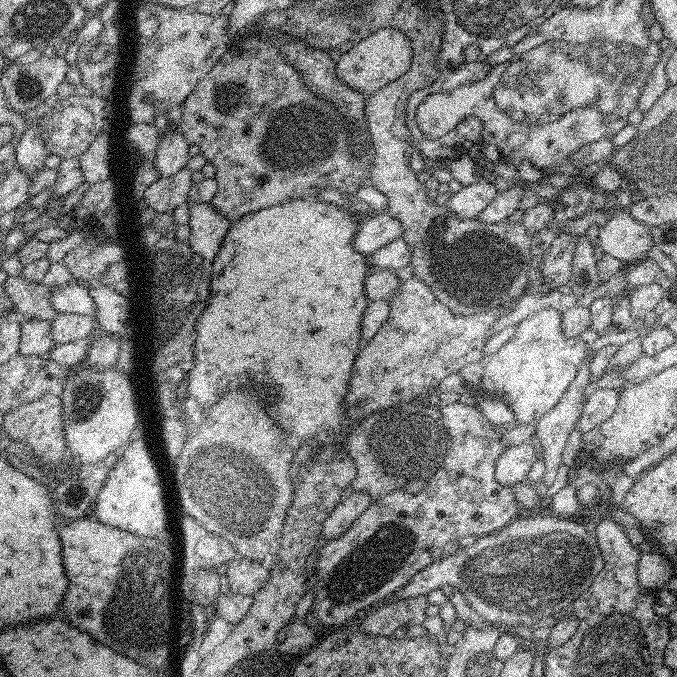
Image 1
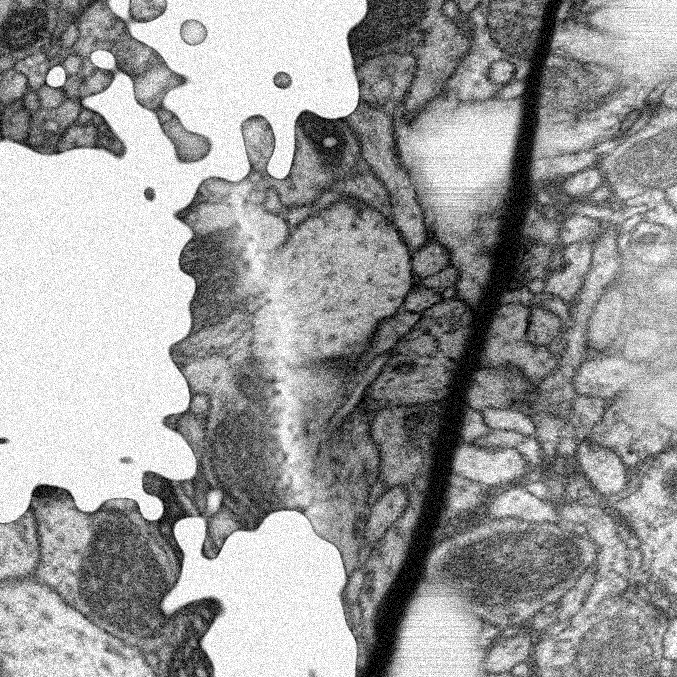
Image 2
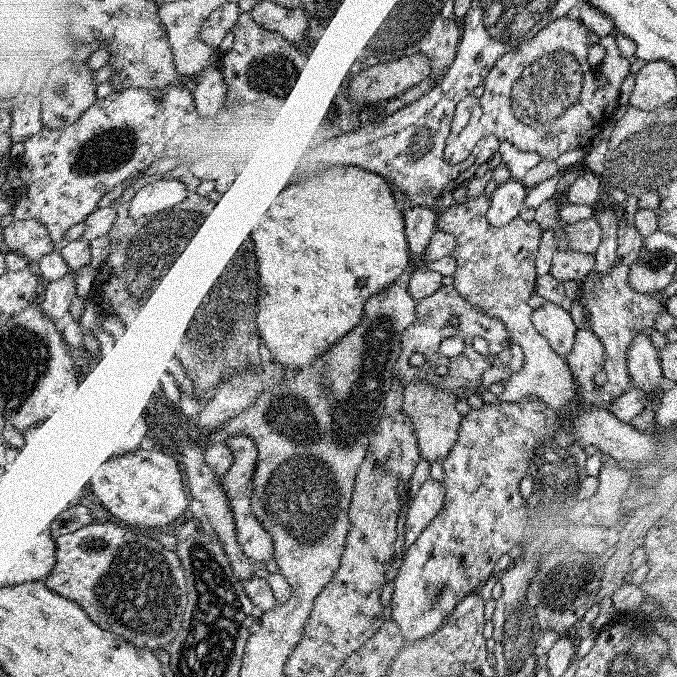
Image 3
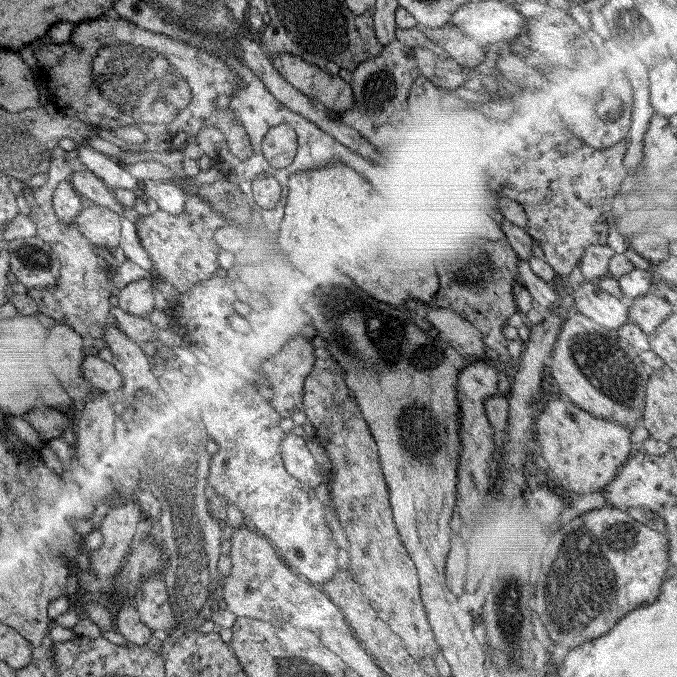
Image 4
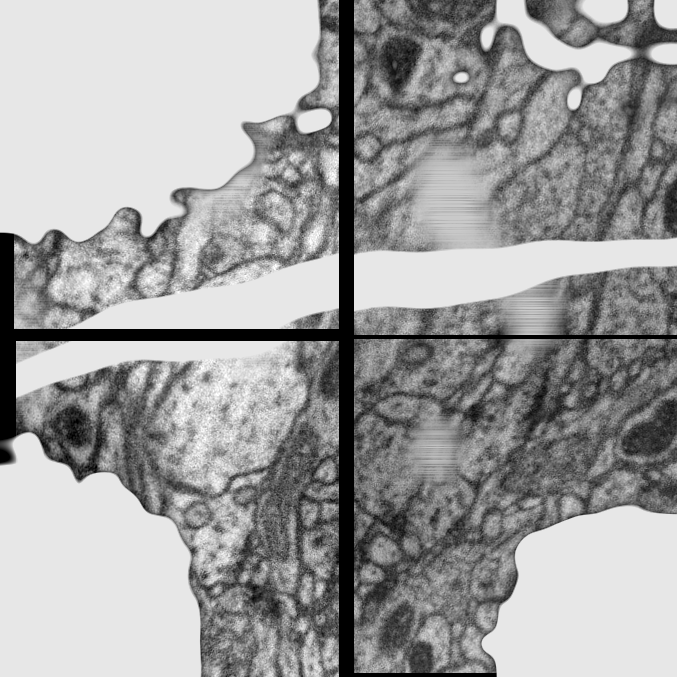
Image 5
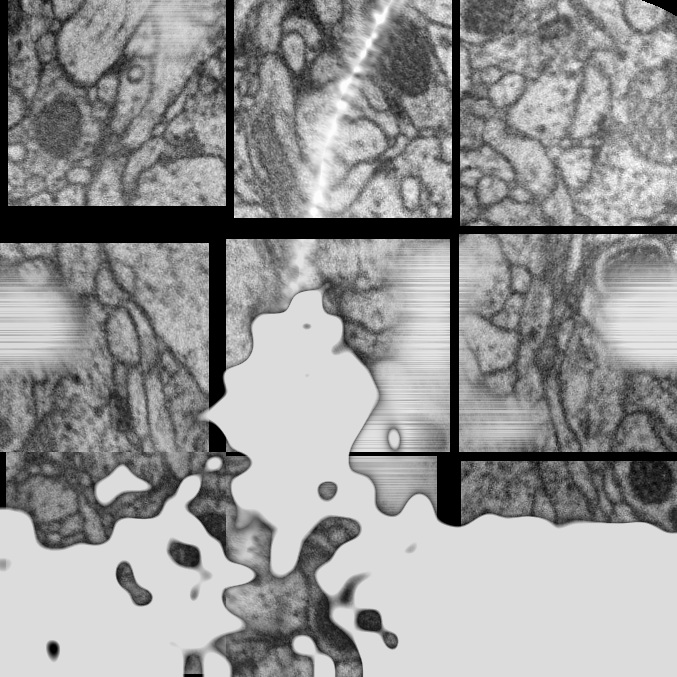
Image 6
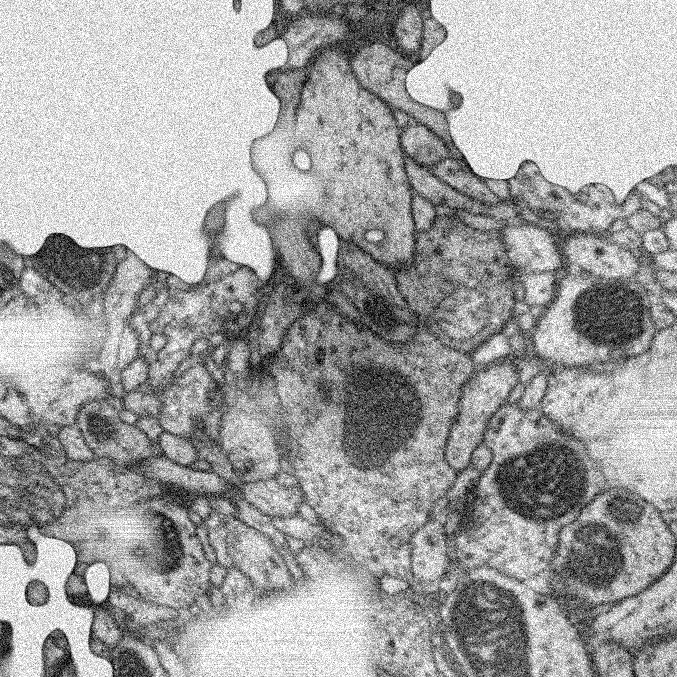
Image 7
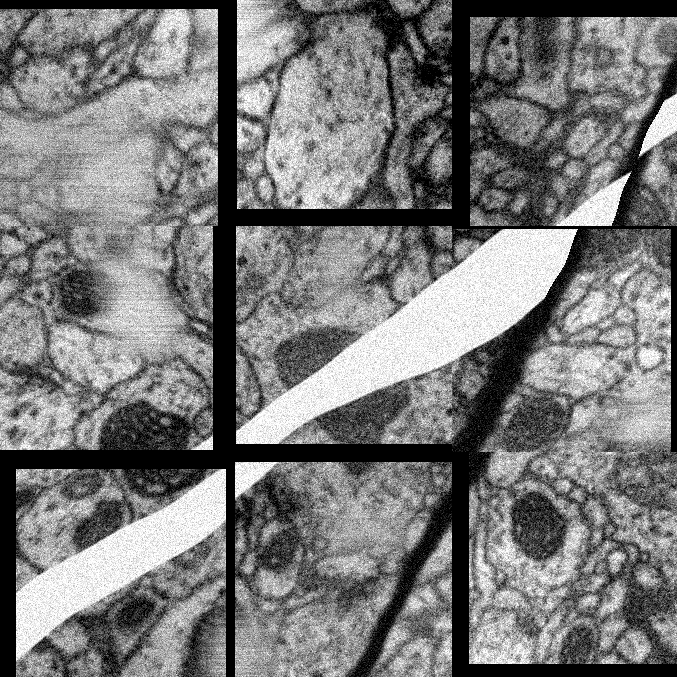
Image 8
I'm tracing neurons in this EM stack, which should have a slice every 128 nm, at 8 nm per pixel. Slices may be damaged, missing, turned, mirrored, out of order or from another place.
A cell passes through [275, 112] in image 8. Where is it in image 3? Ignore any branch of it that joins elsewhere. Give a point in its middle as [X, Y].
[334, 239]

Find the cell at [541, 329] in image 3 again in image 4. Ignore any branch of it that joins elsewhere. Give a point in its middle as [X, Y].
[137, 299]

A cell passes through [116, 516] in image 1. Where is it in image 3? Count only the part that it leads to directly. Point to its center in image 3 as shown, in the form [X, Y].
[141, 490]

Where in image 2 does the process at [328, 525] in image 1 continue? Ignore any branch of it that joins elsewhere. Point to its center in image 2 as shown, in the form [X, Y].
[393, 505]

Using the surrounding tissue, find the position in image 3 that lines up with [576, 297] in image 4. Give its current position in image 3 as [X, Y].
[42, 272]

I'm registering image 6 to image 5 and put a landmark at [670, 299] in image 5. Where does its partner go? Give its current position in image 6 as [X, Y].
[633, 428]

